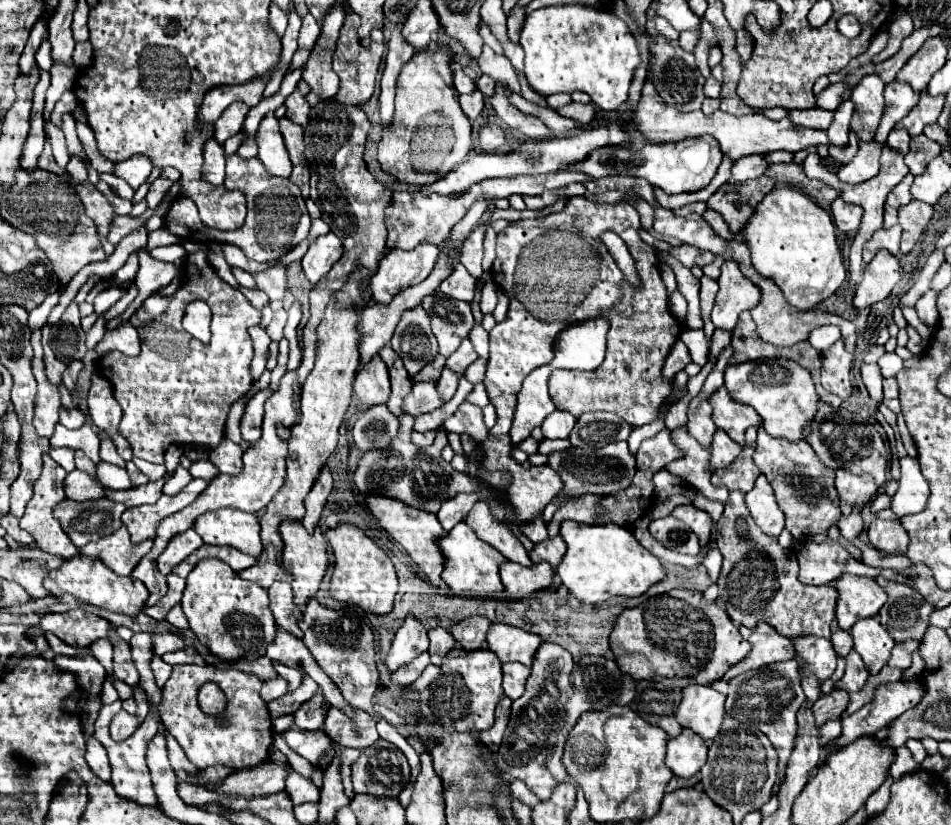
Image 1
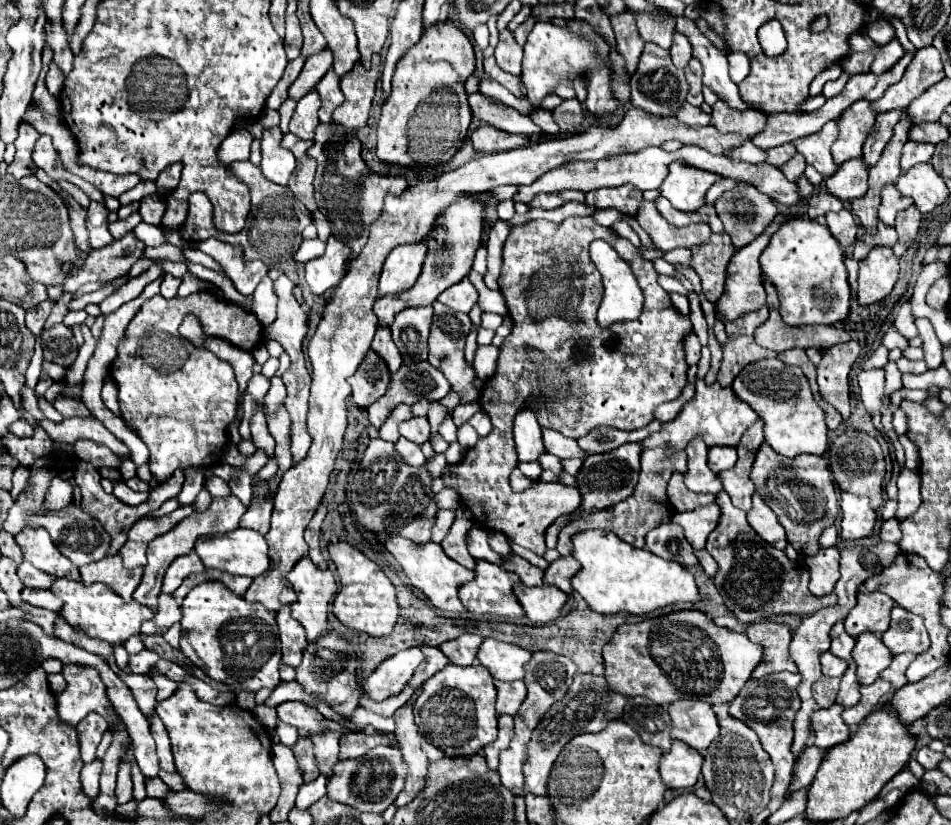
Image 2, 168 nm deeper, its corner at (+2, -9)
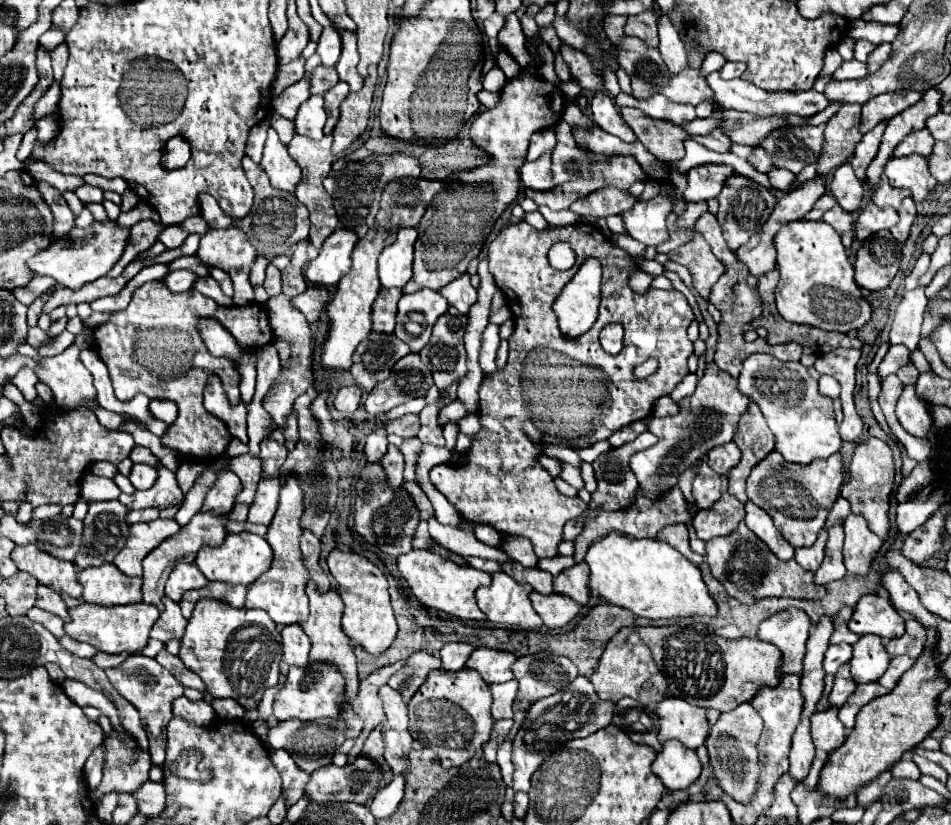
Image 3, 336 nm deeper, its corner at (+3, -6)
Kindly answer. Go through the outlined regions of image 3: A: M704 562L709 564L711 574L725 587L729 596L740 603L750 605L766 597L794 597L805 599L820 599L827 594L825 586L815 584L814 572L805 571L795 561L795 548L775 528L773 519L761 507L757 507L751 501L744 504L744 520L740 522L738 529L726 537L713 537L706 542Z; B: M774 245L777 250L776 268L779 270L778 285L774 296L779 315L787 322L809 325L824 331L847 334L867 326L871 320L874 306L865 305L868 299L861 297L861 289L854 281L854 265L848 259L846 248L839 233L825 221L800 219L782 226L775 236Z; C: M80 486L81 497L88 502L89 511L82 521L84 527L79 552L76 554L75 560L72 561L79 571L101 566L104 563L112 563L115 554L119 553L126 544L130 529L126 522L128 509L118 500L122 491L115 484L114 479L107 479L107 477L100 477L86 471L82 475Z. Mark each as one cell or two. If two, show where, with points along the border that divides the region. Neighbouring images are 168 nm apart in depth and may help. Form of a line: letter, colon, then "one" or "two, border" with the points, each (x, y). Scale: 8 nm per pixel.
A: two, border (743, 521), (780, 559), (788, 560), (793, 558)
B: one
C: two, border (117, 500), (96, 500), (88, 503)

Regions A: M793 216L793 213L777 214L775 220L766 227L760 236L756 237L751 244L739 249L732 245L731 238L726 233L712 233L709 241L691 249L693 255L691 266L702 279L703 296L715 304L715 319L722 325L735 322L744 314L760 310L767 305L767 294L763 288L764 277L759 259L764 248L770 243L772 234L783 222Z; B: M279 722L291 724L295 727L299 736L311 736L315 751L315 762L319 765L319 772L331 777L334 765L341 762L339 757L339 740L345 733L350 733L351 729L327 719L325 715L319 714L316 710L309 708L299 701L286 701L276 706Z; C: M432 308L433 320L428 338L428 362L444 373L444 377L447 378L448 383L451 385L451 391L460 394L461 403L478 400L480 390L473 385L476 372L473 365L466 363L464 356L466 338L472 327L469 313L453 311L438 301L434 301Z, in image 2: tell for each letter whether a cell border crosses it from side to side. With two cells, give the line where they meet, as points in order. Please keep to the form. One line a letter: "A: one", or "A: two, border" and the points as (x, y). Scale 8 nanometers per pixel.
A: two, border (737, 249), (731, 255), (727, 264), (724, 272), (722, 292), (715, 301), (715, 304)
B: one
C: one

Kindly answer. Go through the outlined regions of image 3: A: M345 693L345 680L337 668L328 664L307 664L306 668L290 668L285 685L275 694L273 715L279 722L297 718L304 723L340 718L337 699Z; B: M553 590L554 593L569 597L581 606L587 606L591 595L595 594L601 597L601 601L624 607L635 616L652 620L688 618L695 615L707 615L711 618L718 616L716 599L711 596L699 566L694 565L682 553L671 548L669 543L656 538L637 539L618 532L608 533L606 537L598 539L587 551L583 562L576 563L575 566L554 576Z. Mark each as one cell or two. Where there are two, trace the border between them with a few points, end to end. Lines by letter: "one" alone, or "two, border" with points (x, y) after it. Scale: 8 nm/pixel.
A: one
B: two, border (584, 559), (589, 568), (588, 586), (592, 593)

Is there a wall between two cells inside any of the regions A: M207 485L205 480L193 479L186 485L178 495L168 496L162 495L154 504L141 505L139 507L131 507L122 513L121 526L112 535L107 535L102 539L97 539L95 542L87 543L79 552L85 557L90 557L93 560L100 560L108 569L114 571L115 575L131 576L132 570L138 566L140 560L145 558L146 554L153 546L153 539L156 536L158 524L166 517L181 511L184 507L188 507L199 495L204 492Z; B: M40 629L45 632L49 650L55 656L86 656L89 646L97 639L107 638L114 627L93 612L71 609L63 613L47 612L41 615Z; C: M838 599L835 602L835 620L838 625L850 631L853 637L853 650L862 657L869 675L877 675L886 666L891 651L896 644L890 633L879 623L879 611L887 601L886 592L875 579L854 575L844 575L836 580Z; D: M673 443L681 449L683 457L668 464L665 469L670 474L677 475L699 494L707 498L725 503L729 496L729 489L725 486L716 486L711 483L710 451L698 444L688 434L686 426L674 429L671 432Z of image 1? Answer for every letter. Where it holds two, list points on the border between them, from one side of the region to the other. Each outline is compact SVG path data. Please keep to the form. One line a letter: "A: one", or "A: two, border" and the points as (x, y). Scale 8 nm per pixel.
A: two, border (123, 526), (129, 534), (129, 538), (135, 543), (147, 538), (152, 540)
B: two, border (45, 632), (52, 632), (72, 646), (88, 648)
C: two, border (877, 617), (860, 618), (851, 627), (851, 630)
D: one

